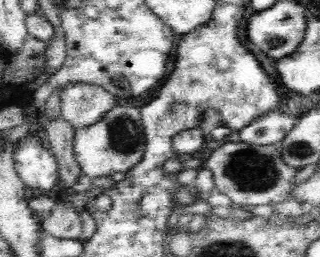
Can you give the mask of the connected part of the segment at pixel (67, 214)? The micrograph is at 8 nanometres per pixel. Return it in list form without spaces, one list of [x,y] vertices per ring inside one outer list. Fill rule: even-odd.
[[[58,202],[52,217],[41,222],[45,234],[62,241],[78,241],[82,236],[82,221],[69,203]]]

